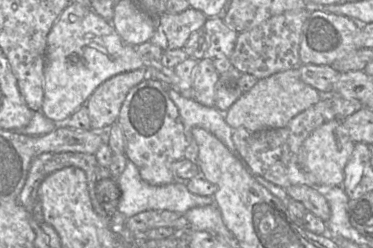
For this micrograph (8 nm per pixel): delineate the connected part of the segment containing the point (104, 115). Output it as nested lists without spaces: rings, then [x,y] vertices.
[[[145,69],[117,74],[100,84],[85,106],[90,118],[90,130],[99,131],[104,137],[117,122],[121,106],[129,90],[146,79]]]

